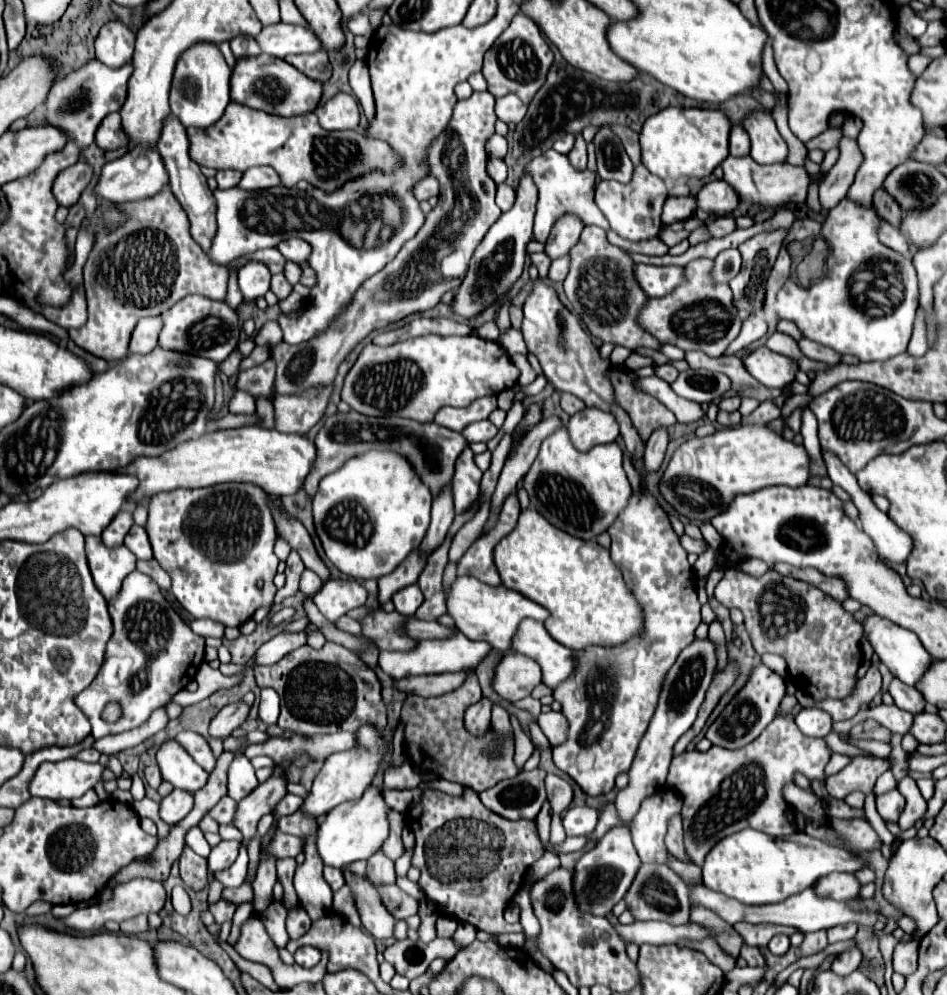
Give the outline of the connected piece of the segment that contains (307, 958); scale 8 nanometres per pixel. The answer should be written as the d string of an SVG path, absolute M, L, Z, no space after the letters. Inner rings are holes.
M301 946L295 952L295 962L303 968L313 968L319 964L319 960L321 960L321 950L315 946Z

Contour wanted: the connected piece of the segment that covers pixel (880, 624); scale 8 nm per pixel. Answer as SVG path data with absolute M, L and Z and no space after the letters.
M877 614L863 618L861 626L863 626L863 634L865 634L867 642L873 646L873 652L893 672L893 676L897 676L901 682L905 682L909 686L913 686L923 676L923 672L927 670L927 666L931 662L931 656L927 654L921 640L913 632L909 632L909 630L889 622L887 618L877 616Z

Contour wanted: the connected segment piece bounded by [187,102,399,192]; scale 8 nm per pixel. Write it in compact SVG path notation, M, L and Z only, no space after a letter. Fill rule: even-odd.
M229 102L223 118L209 128L189 128L187 138L191 160L199 166L241 172L253 166L273 166L281 176L281 184L287 188L293 188L299 180L307 180L311 186L331 192L345 182L363 176L367 170L381 168L389 172L399 166L399 158L389 144L371 140L355 130L323 130L315 112L283 118Z

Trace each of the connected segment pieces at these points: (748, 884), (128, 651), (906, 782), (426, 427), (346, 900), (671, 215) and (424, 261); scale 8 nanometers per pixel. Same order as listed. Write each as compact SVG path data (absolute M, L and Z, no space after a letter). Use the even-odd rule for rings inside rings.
M759 830L735 832L713 846L703 864L703 882L707 888L721 892L741 904L775 904L809 888L829 872L855 872L867 864L865 854L845 852L832 833L829 842L797 832L787 838L771 838Z
M133 570L127 576L119 596L109 602L109 614L115 632L107 644L105 662L97 678L75 696L75 704L93 726L93 738L141 726L155 708L171 702L171 698L195 678L205 656L205 638L183 622L165 600L159 586L139 570ZM111 700L117 700L123 706L123 718L115 724L101 720L101 712Z
M903 778L897 786L897 790L903 794L905 798L905 810L901 812L901 818L899 818L899 828L901 830L907 830L911 826L915 826L917 820L921 820L927 812L927 800L921 796L917 784L913 778Z
M355 410L337 412L337 414L331 414L325 418L323 426L319 428L319 432L315 436L317 458L315 458L315 464L311 466L311 472L307 474L307 478L303 482L303 490L307 492L309 498L313 498L323 476L339 470L347 458L353 458L359 452L377 448L377 450L393 450L393 452L399 452L405 458L409 458L409 462L415 466L421 480L431 488L433 494L437 494L443 484L451 482L455 460L463 452L465 446L467 446L467 440L463 438L463 434L443 428L435 422L421 424L421 422L413 422L409 418L395 418L395 416L371 418L371 416L359 414Z
M343 886L341 890L337 890L333 894L333 908L335 912L339 912L343 918L347 918L353 926L361 926L361 920L359 920L359 912L355 908L355 900L353 900L353 894L349 890L349 886Z
M669 196L665 206L663 206L661 222L663 224L673 224L673 222L687 220L695 214L695 208L697 208L697 198L695 196Z
M473 92L467 100L457 102L449 126L433 142L427 158L431 174L441 184L439 204L427 214L425 224L403 244L399 254L359 286L353 300L329 322L325 332L309 342L297 346L281 342L271 350L271 358L277 362L275 382L281 384L281 394L301 396L309 388L329 386L337 376L339 364L369 332L385 328L413 312L431 310L441 302L445 292L461 286L475 248L501 216L495 204L495 182L485 170L485 142L495 134L497 122L493 106L495 98L489 92Z

